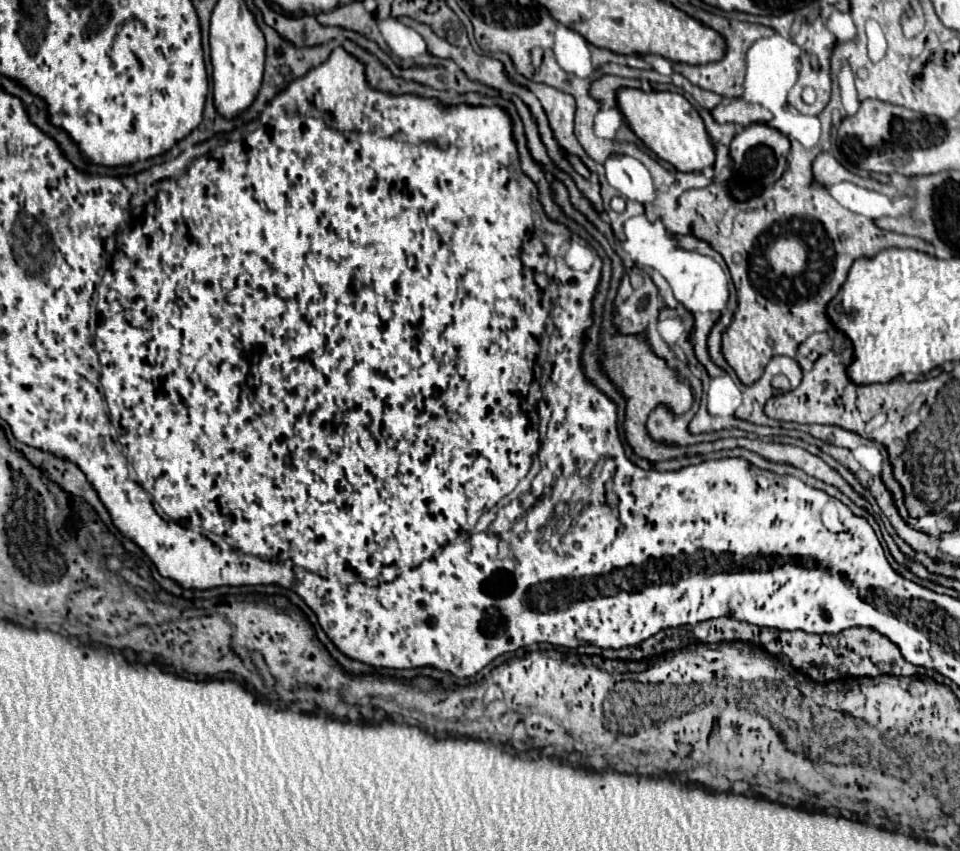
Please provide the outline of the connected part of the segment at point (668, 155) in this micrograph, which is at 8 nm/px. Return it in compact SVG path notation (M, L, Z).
M621 90L619 110L627 118L631 130L665 162L673 164L679 172L701 172L715 166L715 142L711 140L699 112L681 96L673 92L643 92Z

